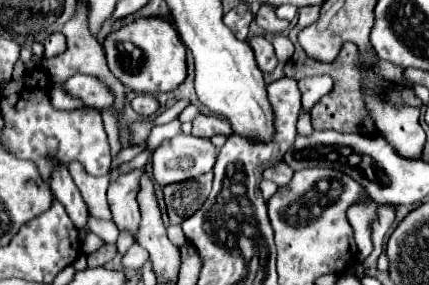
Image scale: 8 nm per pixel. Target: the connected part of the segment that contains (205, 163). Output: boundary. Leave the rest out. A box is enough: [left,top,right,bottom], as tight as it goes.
[153,135,217,185]

